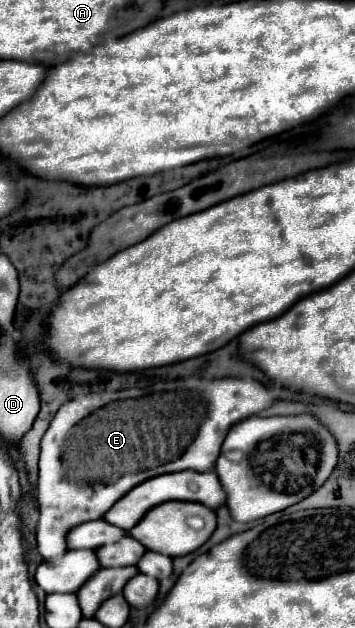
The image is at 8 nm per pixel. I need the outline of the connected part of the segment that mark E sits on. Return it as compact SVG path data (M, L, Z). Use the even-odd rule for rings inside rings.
M184 375L180 379L158 381L144 389L134 387L124 391L88 393L84 397L76 397L64 403L58 409L56 417L52 419L46 435L42 437L40 475L38 475L40 521L36 531L40 555L44 559L64 555L68 551L66 533L70 533L74 525L102 519L118 499L122 499L130 489L134 489L138 483L144 483L146 479L152 479L164 473L186 471L186 469L200 471L200 473L212 471L228 429L242 419L258 415L260 411L268 409L276 401L278 401L276 393L254 379L246 379L246 377L206 379L198 375Z

